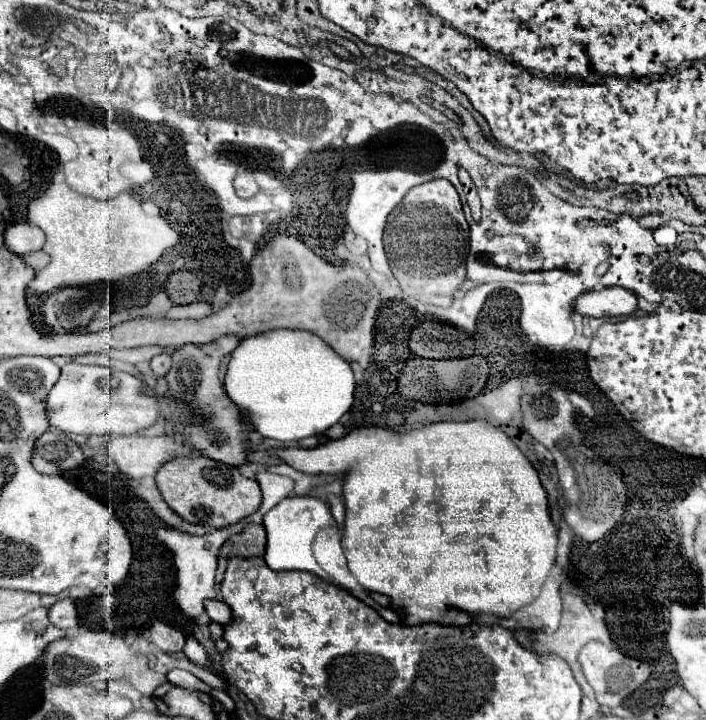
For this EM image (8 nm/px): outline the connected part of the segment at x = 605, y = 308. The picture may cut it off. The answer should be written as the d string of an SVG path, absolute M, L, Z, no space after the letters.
M606 287L602 291L582 293L574 311L586 317L616 317L616 315L632 315L636 309L636 295L624 287Z

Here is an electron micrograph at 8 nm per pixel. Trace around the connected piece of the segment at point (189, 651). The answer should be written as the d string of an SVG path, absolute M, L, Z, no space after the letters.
M190 635L190 637L186 639L184 655L186 655L190 661L194 661L194 663L206 667L206 669L210 669L210 661L208 661L208 657L206 657L206 653L204 653L204 647L198 643L198 639L196 639L194 635Z

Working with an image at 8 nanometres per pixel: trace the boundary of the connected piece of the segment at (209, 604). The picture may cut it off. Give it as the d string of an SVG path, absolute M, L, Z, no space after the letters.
M204 601L204 609L206 609L206 613L208 613L208 617L212 619L212 621L216 621L216 623L220 623L220 625L224 625L224 623L228 623L230 621L230 609L228 609L228 605L224 603L224 601Z

